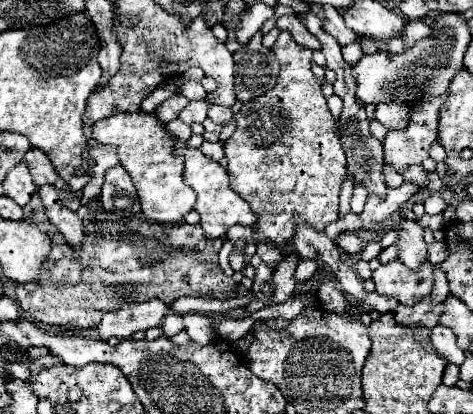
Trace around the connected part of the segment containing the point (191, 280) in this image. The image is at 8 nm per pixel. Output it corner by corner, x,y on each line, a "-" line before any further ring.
35,193
33,199
23,207
23,219
35,223
43,233
51,237
51,251
43,261
41,273
37,281
17,285
17,303
23,315
29,321
45,323
45,325
59,325
63,329
89,329
101,323
101,317
109,311
119,311
123,303
145,303
149,299
161,299
163,303
171,305
177,297
215,297
218,299
236,296
238,283
221,271
217,263
217,253
223,245
221,239
205,237
199,225
181,223
175,227
167,227
161,223
151,223
143,217
117,217
113,213
101,211
85,225
83,243
73,249
63,235
49,223
47,215
43,213
43,205
39,195

